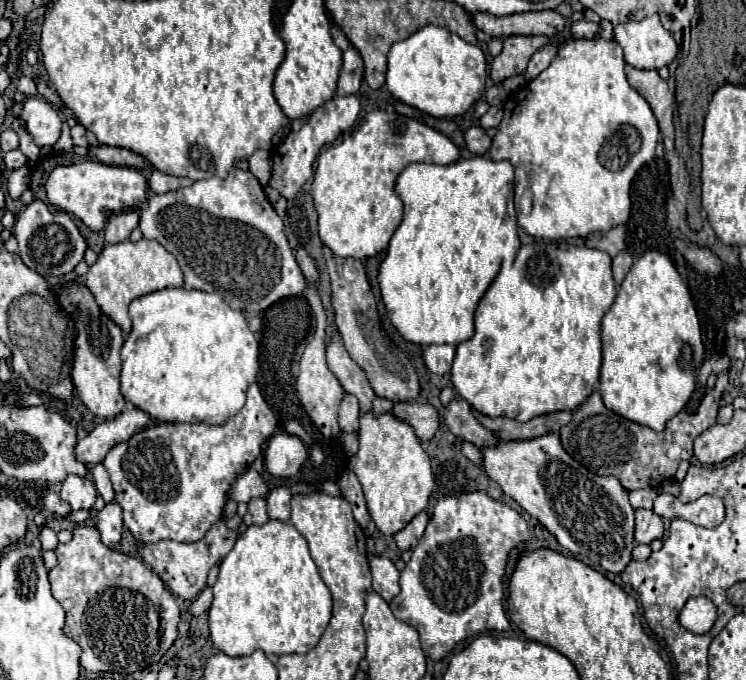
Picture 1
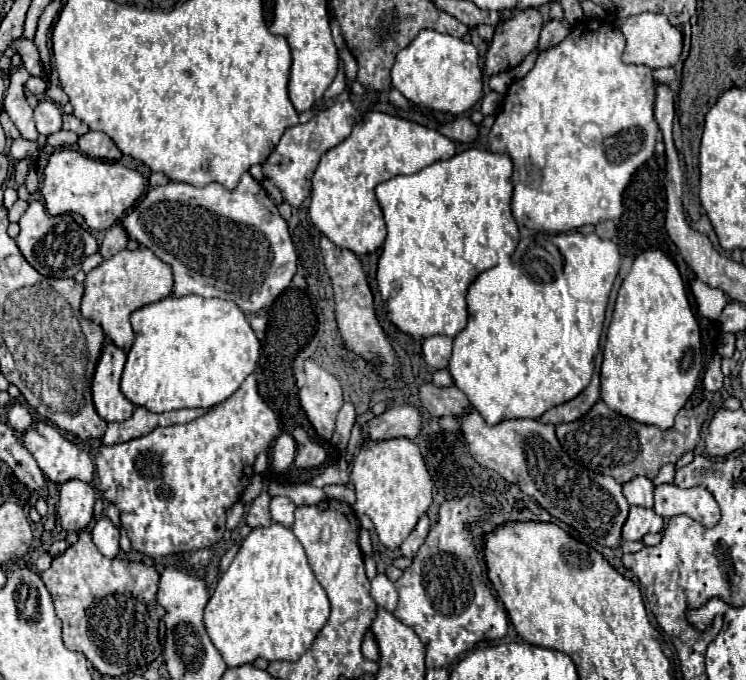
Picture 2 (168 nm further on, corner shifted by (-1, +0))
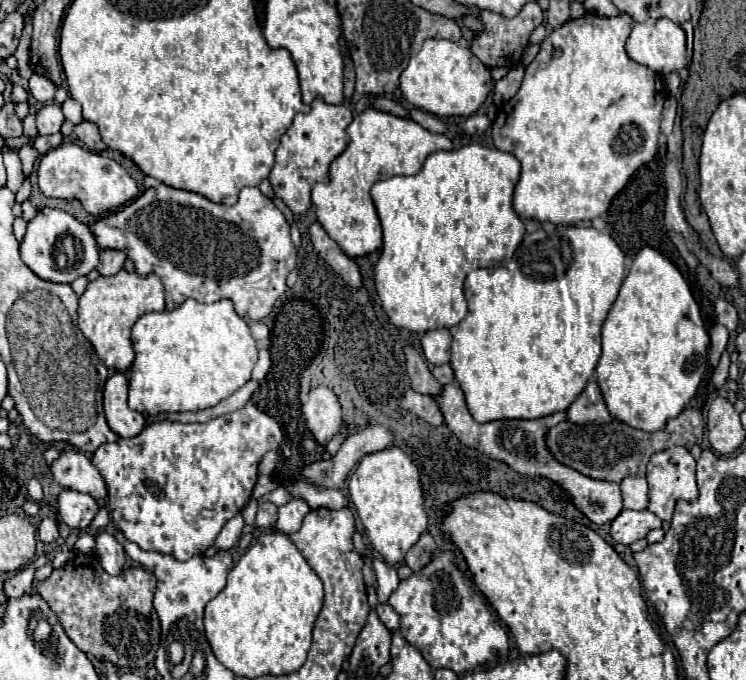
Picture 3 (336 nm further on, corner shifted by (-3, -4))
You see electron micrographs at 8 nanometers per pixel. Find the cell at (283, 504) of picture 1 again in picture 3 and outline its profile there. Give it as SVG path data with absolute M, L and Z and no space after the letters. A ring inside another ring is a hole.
M302 499L288 501L286 505L278 507L278 521L276 521L274 527L276 527L280 533L286 533L286 535L296 533L296 531L300 529L300 525L302 525L304 515L306 515L308 511L310 511L310 507L308 507L306 501L302 501Z

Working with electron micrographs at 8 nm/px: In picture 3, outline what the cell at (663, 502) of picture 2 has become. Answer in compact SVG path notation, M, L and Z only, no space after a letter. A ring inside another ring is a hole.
M672 447L668 451L656 453L648 463L648 487L650 487L650 505L648 509L658 515L662 521L670 521L674 507L678 501L696 501L698 499L698 487L694 479L694 467L696 461L692 459L690 451L684 447Z

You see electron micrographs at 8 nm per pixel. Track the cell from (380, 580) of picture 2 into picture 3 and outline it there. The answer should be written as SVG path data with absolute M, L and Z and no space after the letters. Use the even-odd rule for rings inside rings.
M378 603L378 605L376 605L376 613L378 613L380 621L382 621L390 631L392 631L392 629L398 629L400 617L398 617L398 613L396 613L388 603Z

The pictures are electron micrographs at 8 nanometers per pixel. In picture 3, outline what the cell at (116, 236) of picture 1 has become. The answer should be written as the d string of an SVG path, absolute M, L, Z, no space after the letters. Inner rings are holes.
M102 249L100 251L100 263L98 263L98 271L100 275L114 275L124 267L126 255L118 249Z

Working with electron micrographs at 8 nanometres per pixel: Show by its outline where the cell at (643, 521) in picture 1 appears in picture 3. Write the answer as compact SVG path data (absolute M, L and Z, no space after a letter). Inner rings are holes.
M622 509L622 513L612 521L610 535L614 537L616 543L632 545L638 539L644 539L652 529L660 529L662 521L654 517L648 509L644 511L632 511L632 509Z

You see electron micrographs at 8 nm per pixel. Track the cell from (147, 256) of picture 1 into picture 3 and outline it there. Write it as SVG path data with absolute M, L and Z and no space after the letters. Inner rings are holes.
M120 269L116 275L98 277L88 283L80 297L78 327L92 343L96 355L110 371L126 371L134 361L134 349L130 341L130 327L138 317L150 311L164 309L164 285L156 273L142 277L136 271Z

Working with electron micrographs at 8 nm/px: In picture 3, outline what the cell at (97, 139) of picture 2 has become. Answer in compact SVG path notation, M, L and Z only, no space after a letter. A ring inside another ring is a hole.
M82 121L80 125L74 127L74 135L90 149L90 151L96 151L96 153L102 153L106 149L100 133L98 133L98 127L90 121Z

